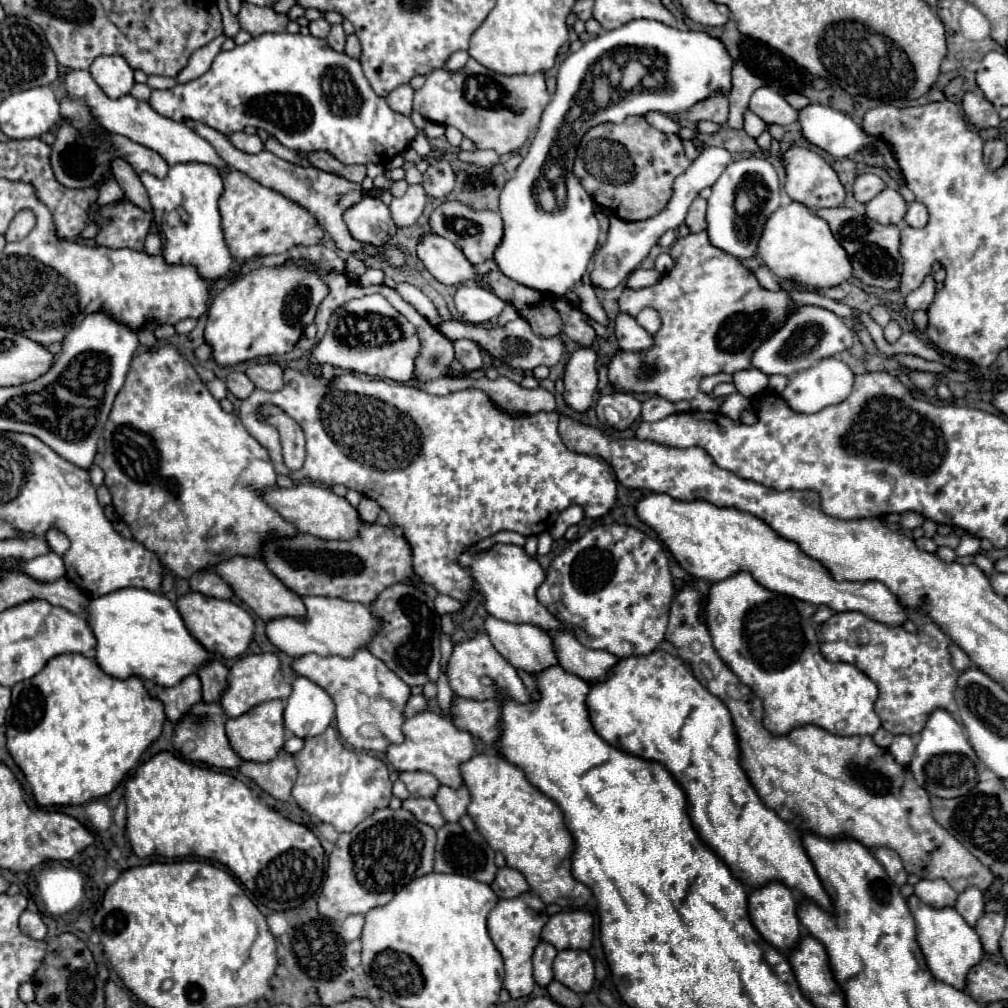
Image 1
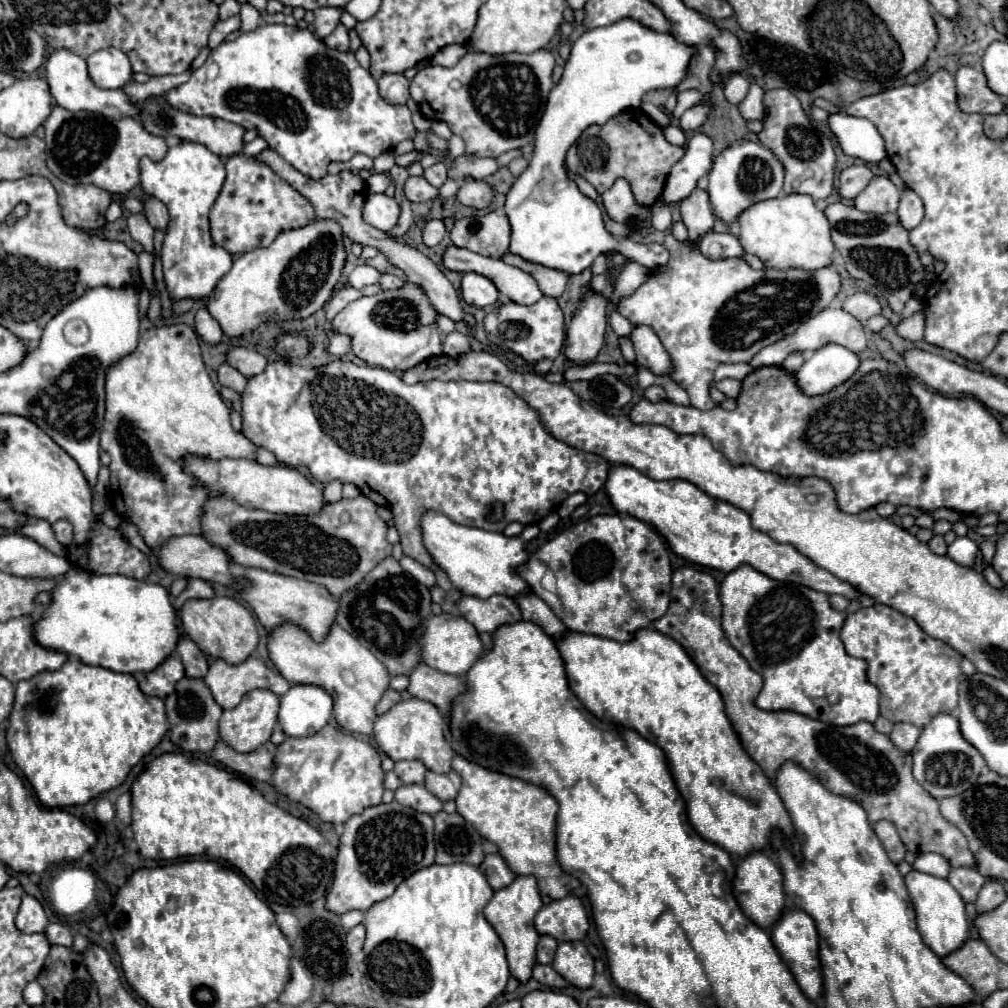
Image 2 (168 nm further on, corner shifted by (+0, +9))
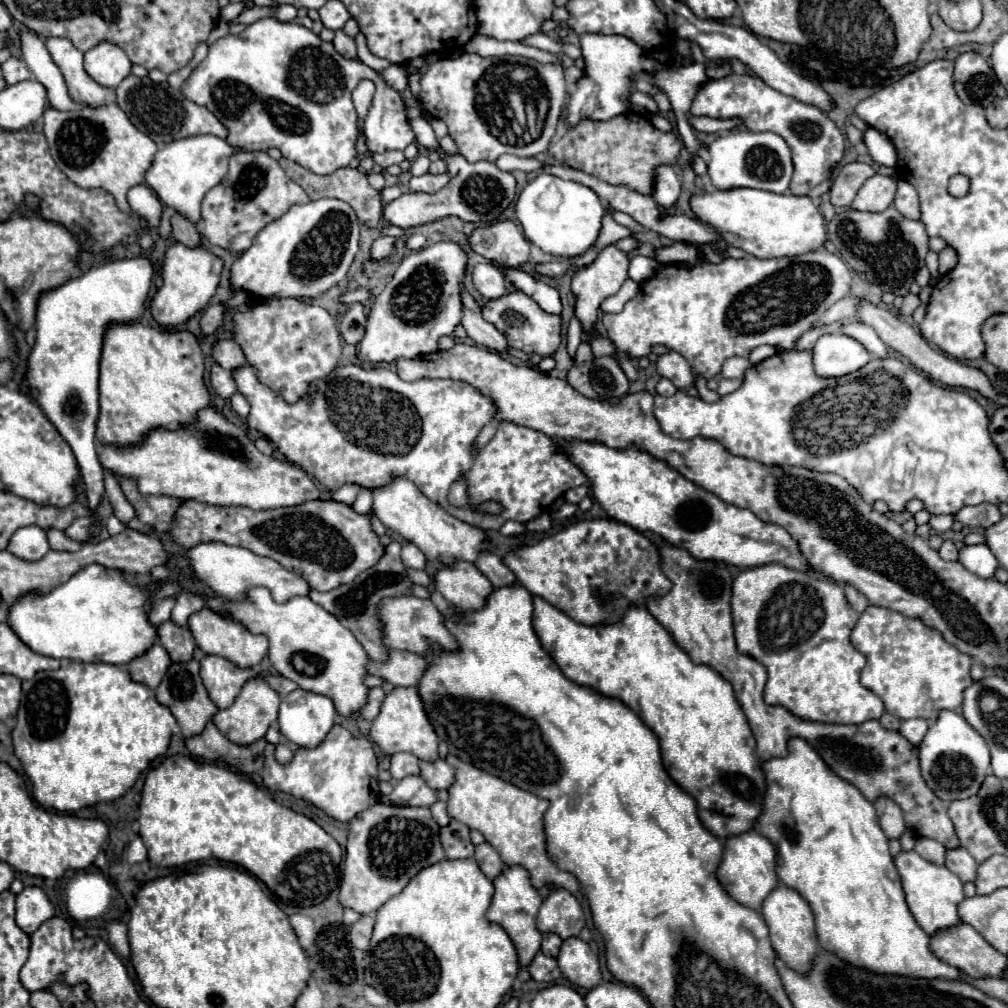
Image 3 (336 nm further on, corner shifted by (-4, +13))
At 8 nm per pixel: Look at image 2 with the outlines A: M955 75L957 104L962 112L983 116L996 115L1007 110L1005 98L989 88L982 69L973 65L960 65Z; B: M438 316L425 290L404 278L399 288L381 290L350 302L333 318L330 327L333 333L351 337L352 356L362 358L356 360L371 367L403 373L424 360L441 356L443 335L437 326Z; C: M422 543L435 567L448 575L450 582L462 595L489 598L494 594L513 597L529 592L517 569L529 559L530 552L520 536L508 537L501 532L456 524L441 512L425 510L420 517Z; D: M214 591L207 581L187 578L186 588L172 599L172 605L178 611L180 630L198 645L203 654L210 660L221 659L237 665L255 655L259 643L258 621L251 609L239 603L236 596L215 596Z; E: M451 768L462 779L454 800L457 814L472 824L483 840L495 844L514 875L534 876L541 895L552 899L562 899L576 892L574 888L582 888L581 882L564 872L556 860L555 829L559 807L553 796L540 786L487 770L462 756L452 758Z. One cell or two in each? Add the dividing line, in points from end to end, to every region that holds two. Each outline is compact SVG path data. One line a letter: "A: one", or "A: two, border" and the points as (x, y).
A: one
B: one
C: one
D: two, border (215, 596), (188, 599), (179, 611)
E: one

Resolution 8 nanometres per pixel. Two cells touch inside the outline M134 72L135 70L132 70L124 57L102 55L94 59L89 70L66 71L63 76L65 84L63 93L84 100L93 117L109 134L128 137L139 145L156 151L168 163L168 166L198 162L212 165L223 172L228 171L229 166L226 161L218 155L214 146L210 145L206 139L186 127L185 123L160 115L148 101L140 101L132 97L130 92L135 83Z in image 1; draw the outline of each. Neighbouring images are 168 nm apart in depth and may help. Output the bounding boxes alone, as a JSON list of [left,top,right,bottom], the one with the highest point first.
[[89,55,135,99],[63,70,228,172]]

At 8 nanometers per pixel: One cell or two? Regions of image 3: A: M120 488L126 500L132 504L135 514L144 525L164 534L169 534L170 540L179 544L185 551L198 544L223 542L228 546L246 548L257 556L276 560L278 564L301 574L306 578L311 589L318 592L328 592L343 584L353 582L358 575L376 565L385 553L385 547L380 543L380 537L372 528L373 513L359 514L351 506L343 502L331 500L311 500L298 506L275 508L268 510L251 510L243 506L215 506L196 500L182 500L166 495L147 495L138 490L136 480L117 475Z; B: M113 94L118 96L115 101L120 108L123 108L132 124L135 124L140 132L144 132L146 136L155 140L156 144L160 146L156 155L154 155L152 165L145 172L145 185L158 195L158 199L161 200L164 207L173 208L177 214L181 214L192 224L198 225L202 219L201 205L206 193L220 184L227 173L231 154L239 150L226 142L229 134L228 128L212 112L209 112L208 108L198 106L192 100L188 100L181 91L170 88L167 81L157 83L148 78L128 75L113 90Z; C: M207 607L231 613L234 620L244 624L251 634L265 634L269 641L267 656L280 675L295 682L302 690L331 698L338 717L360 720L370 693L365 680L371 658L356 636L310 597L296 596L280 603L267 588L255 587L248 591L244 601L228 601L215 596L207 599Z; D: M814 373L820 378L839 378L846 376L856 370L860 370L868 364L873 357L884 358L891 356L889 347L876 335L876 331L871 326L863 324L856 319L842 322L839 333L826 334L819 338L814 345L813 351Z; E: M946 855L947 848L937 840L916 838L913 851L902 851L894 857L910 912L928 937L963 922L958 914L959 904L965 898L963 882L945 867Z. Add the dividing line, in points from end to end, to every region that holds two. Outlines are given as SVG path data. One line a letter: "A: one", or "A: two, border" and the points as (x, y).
A: two, border (183, 500), (175, 512), (169, 533)
B: two, border (225, 139), (210, 134), (189, 135), (173, 139), (160, 146)
C: one
D: two, border (839, 333), (841, 332), (853, 337), (873, 356)
E: two, border (913, 851), (916, 851), (928, 861), (944, 866)

